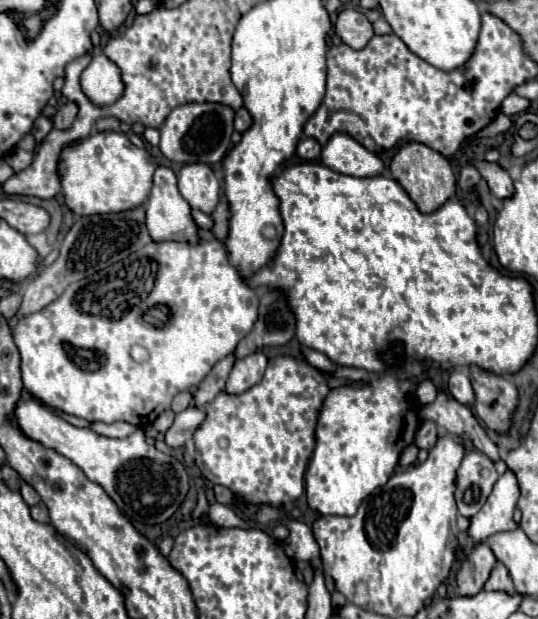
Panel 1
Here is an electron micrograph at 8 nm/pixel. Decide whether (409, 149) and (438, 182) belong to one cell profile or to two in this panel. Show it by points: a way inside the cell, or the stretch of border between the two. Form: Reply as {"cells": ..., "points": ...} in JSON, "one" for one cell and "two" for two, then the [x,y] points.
{"cells":"one","points":[[424,177]]}

